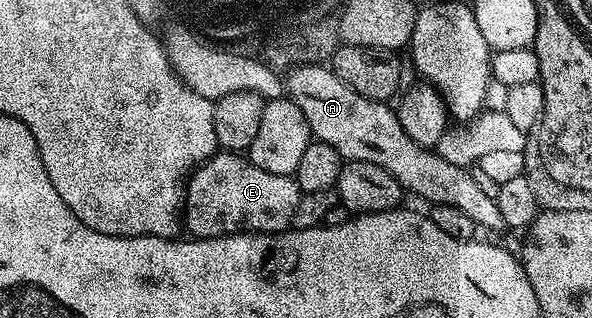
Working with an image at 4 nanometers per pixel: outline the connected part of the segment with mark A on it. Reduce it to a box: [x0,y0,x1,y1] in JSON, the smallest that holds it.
[287,64,505,232]

